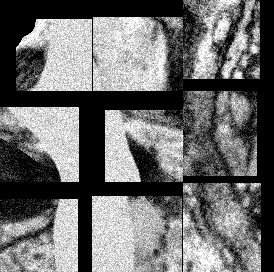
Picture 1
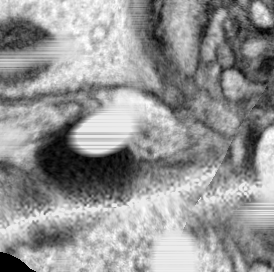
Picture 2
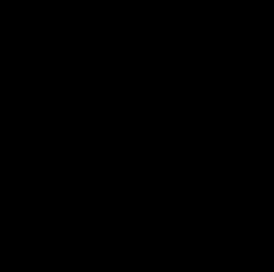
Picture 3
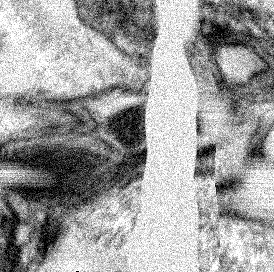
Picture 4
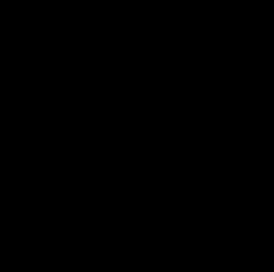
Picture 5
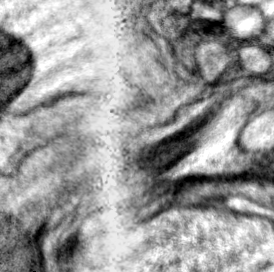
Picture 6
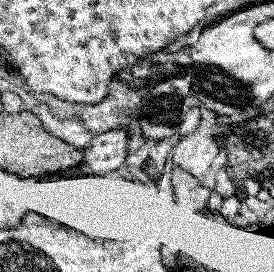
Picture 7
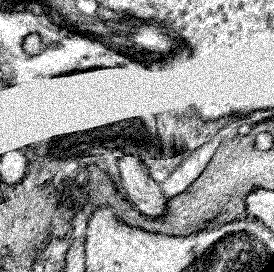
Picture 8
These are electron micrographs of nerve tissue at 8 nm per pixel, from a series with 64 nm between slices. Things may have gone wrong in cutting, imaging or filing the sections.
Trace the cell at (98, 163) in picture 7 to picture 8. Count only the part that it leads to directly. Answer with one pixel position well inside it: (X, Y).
(144, 193)

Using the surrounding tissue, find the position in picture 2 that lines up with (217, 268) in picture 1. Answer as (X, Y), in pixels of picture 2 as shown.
(206, 259)

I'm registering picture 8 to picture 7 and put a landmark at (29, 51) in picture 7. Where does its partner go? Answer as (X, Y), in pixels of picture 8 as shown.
(273, 16)

